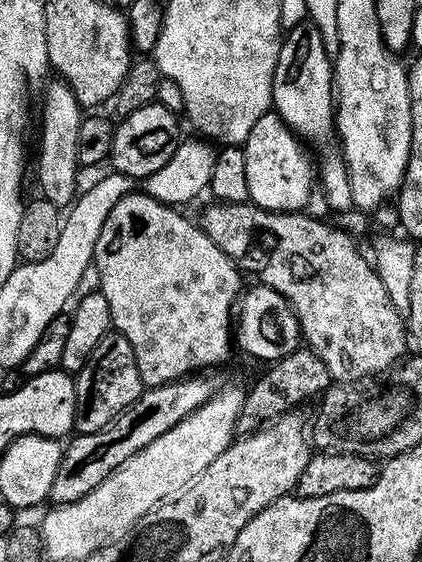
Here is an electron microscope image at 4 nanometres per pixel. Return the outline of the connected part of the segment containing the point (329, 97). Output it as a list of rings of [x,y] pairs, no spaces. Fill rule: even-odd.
[[[313,22],[305,23],[298,24],[291,32],[289,29],[285,33],[274,71],[272,108],[299,137],[307,141],[326,140],[336,132],[336,93],[332,56],[317,26]]]

